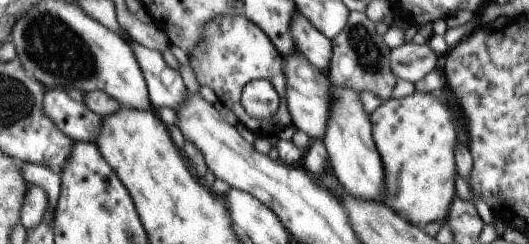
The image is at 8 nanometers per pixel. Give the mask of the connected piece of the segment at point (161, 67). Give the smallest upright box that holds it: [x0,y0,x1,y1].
[126,39,186,111]

